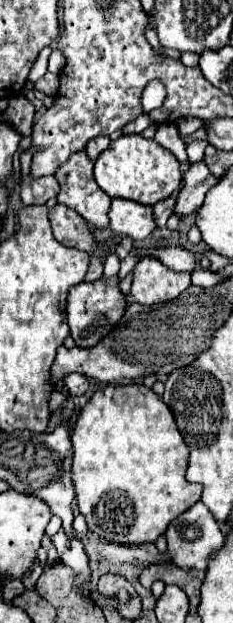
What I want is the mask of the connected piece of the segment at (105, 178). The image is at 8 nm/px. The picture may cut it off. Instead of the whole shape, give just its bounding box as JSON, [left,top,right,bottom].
[95,135,181,205]

